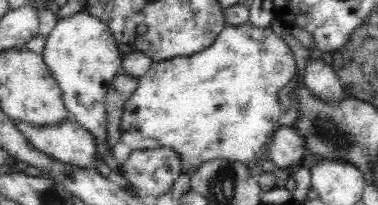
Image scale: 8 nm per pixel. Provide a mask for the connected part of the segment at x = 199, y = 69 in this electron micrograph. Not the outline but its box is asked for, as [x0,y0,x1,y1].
[120,22,297,178]

